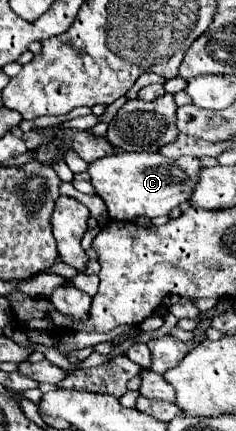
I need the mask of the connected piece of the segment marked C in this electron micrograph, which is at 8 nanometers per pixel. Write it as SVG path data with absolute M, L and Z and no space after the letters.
M119 152L119 154L103 156L103 158L97 158L95 162L91 162L89 174L91 174L91 184L95 186L97 194L103 198L113 220L133 220L135 216L155 218L155 216L169 214L175 206L189 202L191 192L193 192L195 184L199 182L201 160L193 158L193 156L181 156L181 158L171 160L159 152Z

